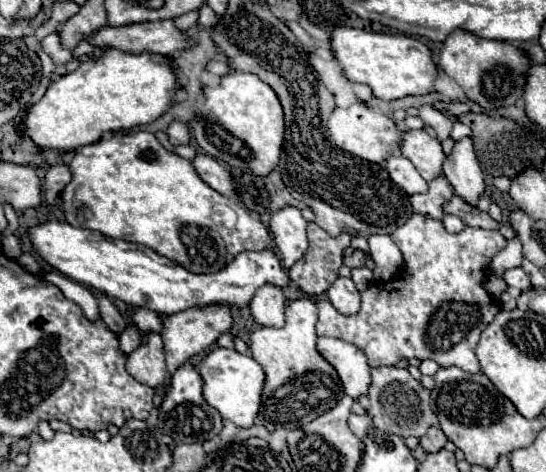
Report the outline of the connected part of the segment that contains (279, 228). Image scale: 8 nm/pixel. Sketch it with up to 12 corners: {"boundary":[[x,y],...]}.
{"boundary":[[287,206],[269,220],[289,270],[307,250],[305,218]]}

